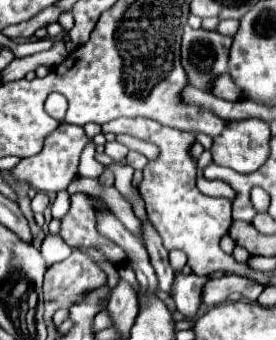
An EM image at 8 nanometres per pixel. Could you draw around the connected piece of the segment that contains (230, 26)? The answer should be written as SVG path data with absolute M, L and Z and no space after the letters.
M222 20L219 21L219 25L217 25L217 33L221 33L221 35L229 35L229 37L233 37L237 30L239 29L239 21L238 20Z

